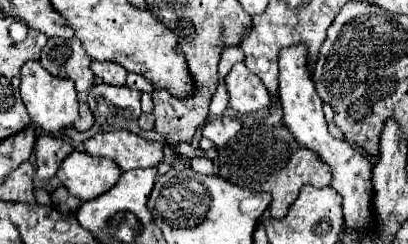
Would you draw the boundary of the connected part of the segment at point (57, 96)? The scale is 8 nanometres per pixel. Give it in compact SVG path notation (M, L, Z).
M28 60L22 70L20 70L20 96L24 100L24 106L32 118L34 124L38 124L46 132L62 132L64 126L74 124L78 118L78 98L76 98L76 88L72 80L50 76L46 68L38 60Z

